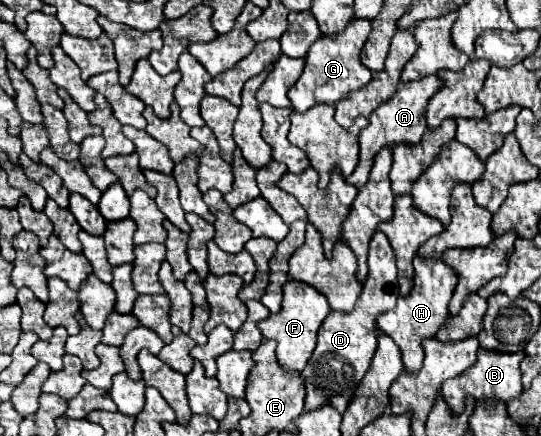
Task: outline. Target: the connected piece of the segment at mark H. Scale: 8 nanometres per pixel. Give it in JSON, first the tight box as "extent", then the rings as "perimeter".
{"extent":[378,255,458,371],"perimeter":[[[416,255],[412,265],[414,265],[414,285],[410,295],[398,297],[396,309],[392,309],[390,313],[382,313],[378,317],[380,331],[392,337],[400,347],[406,371],[418,371],[422,367],[422,359],[424,359],[422,339],[436,335],[440,325],[446,321],[448,303],[458,281],[458,275],[454,275],[454,269],[450,269],[444,261],[422,261],[422,257]]]}

